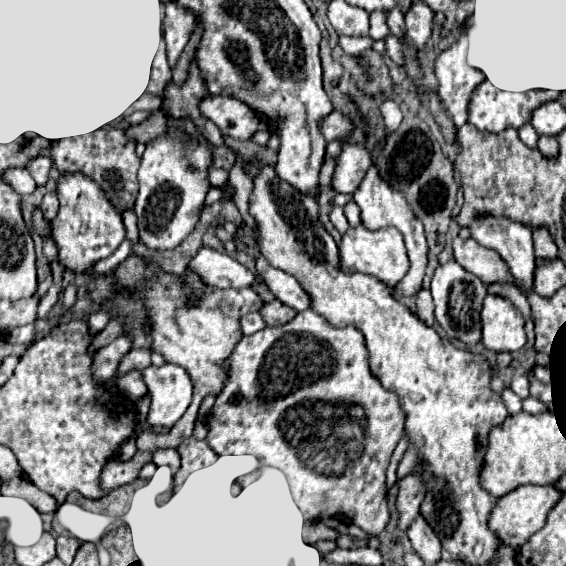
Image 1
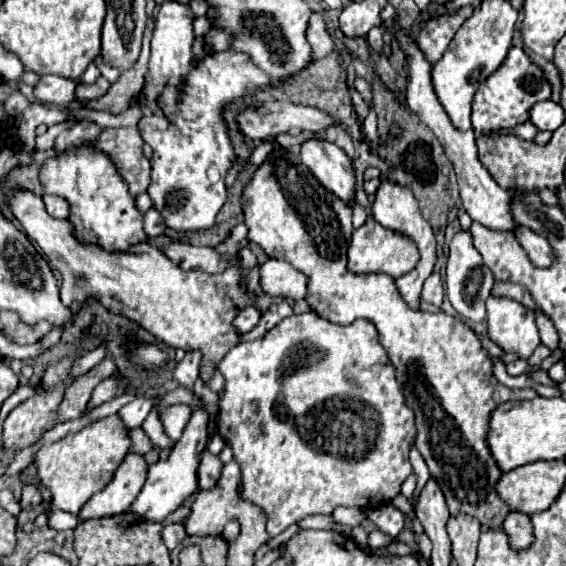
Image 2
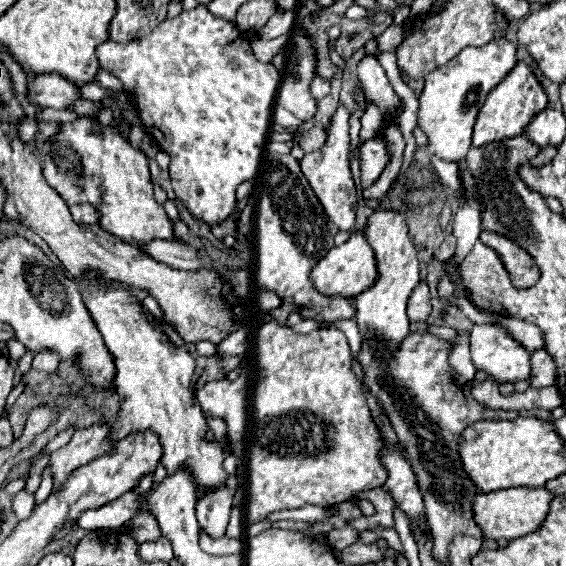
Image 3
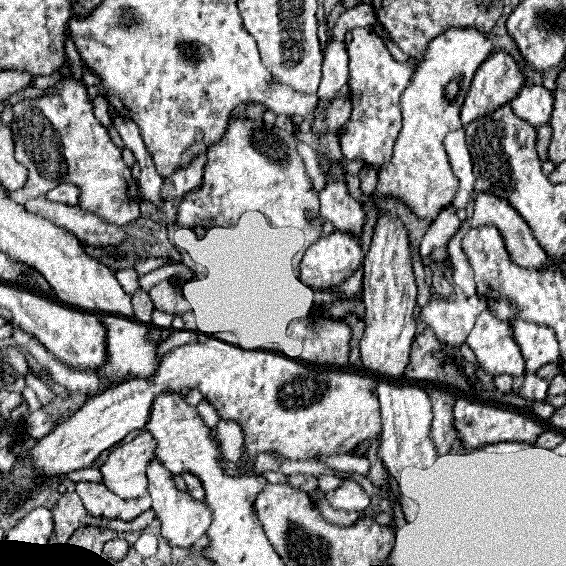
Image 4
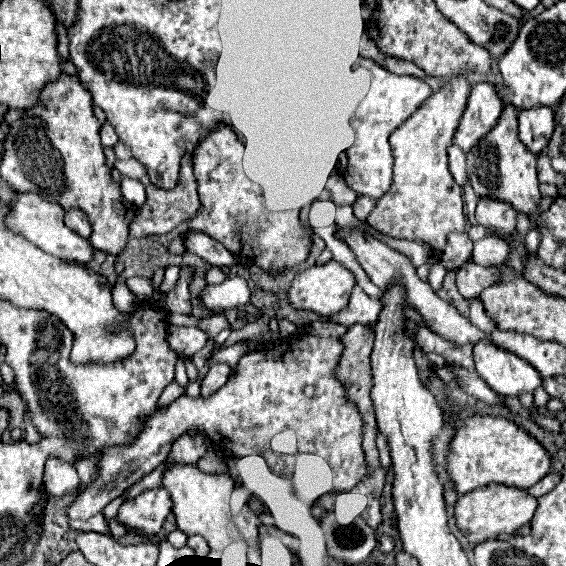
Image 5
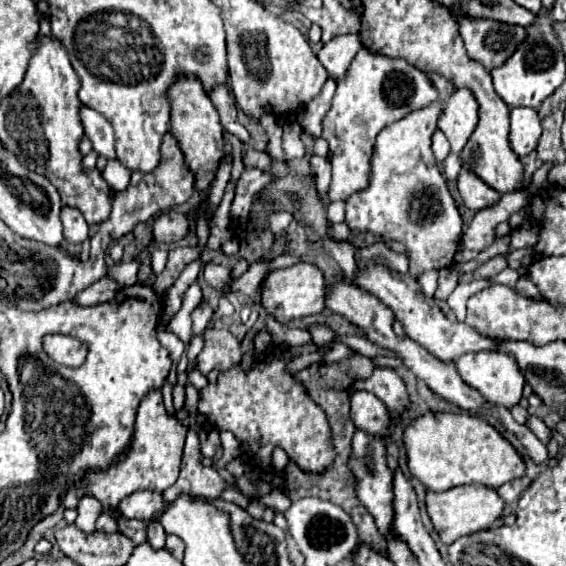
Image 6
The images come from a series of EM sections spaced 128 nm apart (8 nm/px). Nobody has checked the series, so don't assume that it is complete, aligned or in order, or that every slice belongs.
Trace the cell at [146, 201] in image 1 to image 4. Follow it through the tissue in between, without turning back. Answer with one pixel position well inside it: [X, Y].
[173, 55]

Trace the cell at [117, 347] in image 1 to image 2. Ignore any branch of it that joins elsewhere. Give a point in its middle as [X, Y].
[105, 391]

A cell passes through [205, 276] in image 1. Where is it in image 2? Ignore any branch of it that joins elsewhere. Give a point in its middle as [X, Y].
[190, 256]

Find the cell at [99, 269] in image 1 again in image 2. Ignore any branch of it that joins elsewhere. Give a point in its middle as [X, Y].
[154, 226]

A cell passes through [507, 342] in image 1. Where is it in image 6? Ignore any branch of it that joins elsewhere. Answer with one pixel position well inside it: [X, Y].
[498, 377]

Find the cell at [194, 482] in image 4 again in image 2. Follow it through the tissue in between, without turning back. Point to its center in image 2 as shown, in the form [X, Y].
[211, 466]

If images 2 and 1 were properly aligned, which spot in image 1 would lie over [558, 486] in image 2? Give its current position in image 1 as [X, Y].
[533, 515]

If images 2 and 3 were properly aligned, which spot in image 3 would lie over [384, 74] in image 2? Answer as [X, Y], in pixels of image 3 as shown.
[382, 94]

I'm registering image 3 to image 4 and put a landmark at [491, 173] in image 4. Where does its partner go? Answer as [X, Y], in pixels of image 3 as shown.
[494, 199]

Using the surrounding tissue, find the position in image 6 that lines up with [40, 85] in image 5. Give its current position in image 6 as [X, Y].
[31, 75]

